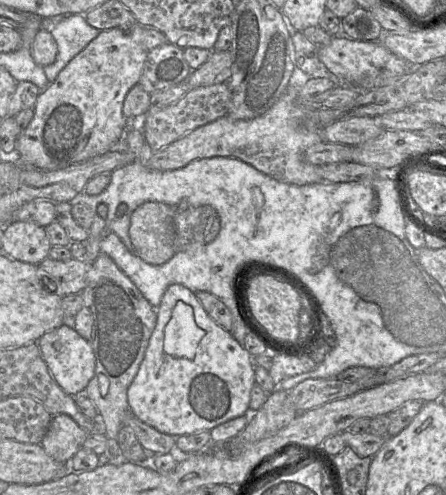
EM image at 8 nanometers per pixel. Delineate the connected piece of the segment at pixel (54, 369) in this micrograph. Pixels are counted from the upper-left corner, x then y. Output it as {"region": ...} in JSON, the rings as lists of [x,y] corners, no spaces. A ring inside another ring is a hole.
{"region":[[[72,320],[45,333],[39,340],[41,355],[56,383],[69,395],[84,394],[95,374],[95,355],[91,345],[72,327]]]}

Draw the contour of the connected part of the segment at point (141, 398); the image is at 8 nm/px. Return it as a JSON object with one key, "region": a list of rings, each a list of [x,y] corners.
{"region":[[[181,284],[170,285],[156,309],[157,322],[139,370],[128,388],[130,412],[161,433],[179,437],[211,431],[232,419],[250,415],[255,358],[205,311],[196,294]]]}

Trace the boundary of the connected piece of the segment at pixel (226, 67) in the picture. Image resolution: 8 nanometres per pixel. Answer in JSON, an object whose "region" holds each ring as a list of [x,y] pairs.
{"region":[[[211,51],[209,59],[192,70],[185,81],[191,89],[227,82],[231,76],[231,66],[230,51]]]}

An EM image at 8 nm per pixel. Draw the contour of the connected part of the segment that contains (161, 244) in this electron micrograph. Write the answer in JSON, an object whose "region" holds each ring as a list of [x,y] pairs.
{"region":[[[145,202],[131,214],[129,236],[134,252],[146,263],[162,265],[175,254],[175,207]]]}

